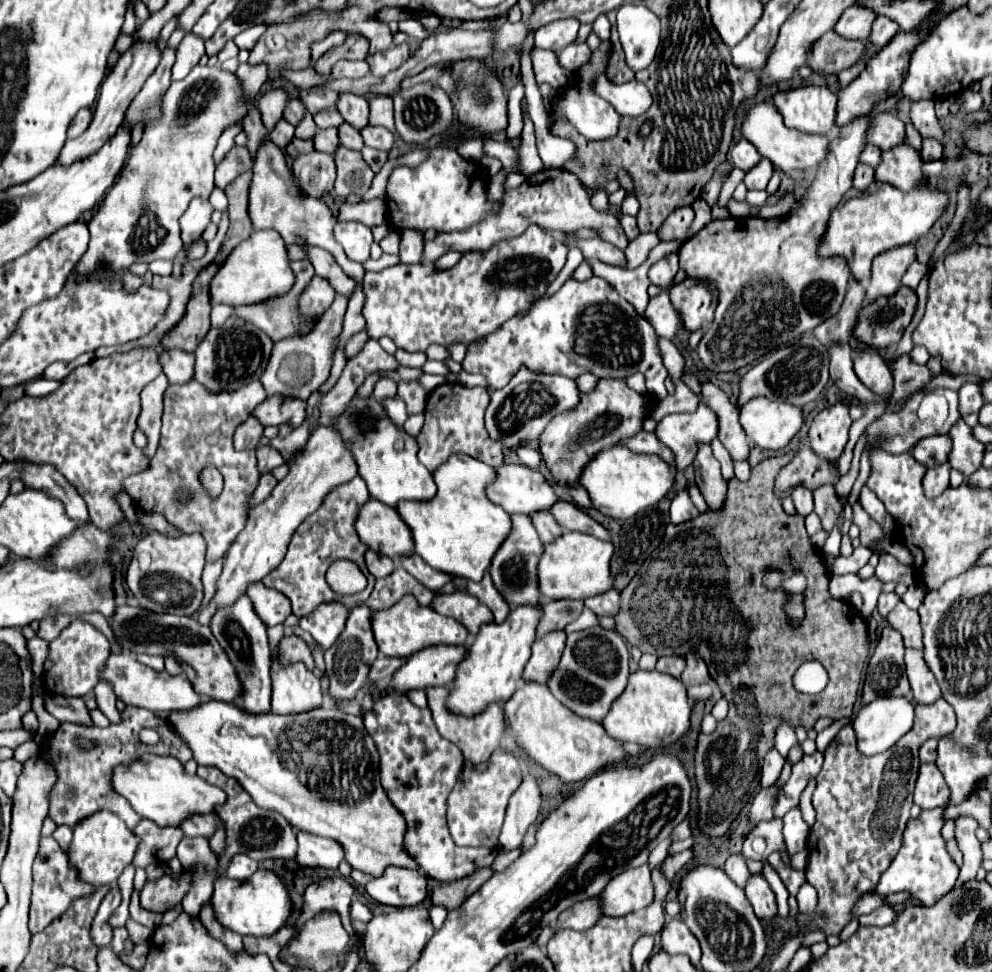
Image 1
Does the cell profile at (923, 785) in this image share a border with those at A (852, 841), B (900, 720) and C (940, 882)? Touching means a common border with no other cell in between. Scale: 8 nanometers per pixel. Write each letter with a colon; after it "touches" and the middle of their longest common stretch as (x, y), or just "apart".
A: touches (915, 783)
B: apart
C: touches (933, 809)

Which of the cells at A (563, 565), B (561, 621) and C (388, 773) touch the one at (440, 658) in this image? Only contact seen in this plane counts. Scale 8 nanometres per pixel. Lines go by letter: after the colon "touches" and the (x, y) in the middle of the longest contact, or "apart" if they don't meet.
A: apart
B: apart
C: touches (397, 689)

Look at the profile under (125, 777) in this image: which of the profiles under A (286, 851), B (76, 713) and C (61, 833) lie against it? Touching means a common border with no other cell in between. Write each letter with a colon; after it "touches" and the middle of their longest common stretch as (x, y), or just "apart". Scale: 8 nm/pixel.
A: touches (215, 786)
B: apart
C: apart

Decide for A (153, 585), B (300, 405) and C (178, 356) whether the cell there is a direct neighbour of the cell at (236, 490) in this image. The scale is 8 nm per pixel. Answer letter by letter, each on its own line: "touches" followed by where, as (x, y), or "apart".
A: touches (205, 542)
B: touches (259, 405)
C: touches (181, 383)

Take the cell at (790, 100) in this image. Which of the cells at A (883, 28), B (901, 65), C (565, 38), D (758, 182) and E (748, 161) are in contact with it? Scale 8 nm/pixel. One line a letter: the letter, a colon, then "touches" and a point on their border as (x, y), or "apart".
A: apart
B: touches (834, 111)
C: apart
D: apart
E: apart

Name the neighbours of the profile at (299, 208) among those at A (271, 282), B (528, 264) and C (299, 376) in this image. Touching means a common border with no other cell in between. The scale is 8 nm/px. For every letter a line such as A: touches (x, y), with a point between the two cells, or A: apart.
A: touches (273, 230)
B: touches (364, 300)
C: touches (329, 372)

